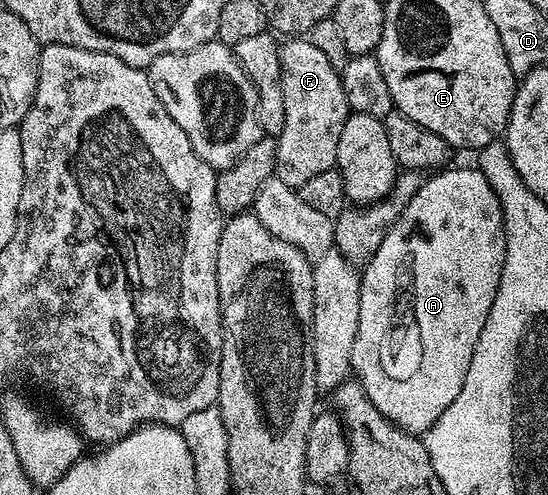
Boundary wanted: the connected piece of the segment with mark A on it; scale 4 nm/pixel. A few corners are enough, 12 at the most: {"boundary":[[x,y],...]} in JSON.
{"boundary":[[478,168],[432,173],[362,267],[354,377],[426,435],[507,255]]}

